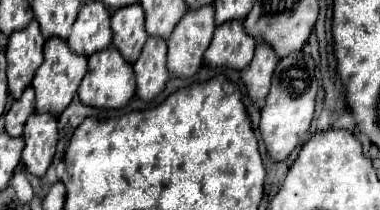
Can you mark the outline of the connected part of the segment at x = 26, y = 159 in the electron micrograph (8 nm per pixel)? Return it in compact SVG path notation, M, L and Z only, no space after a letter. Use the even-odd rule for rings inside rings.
M32 113L24 125L24 141L26 145L22 151L22 163L32 175L42 177L56 151L56 117L50 113Z

